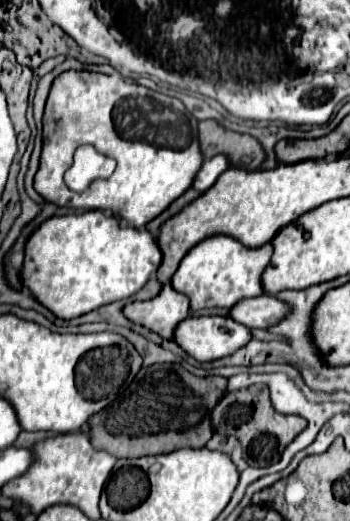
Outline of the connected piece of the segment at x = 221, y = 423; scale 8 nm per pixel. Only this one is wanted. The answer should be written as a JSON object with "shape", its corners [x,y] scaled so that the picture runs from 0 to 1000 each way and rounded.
{"shape":[[[717,739],[689,750],[643,754],[603,793],[603,812],[614,831],[671,835],[689,846],[700,881],[723,896],[769,896],[774,889],[791,889],[814,858],[877,820],[877,808],[854,797],[791,793],[757,739]]]}

